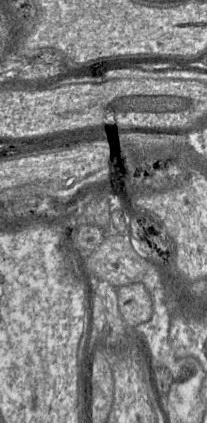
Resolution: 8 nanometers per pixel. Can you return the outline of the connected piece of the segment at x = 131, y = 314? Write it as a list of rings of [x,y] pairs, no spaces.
[[[142,282],[117,288],[120,314],[128,328],[147,322],[153,314],[152,298]]]

